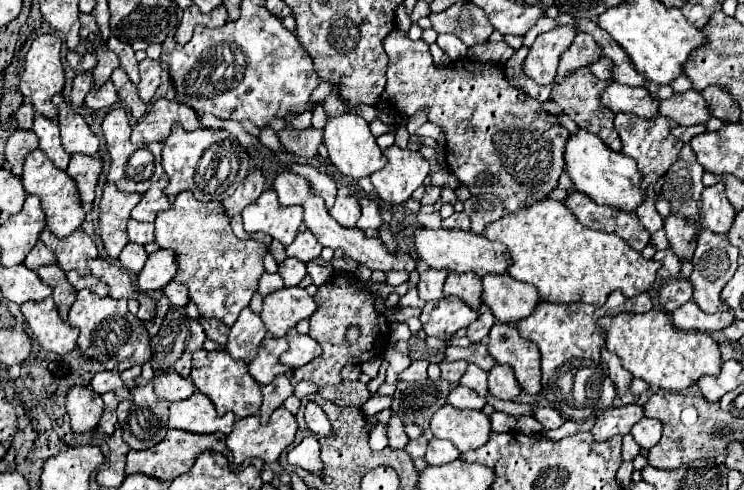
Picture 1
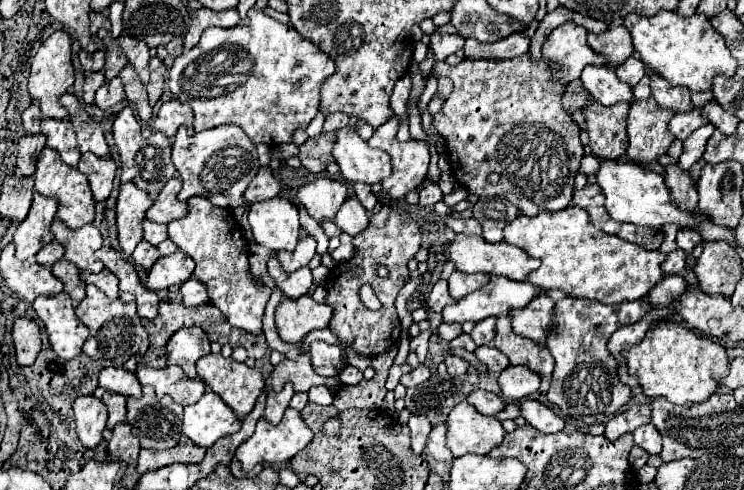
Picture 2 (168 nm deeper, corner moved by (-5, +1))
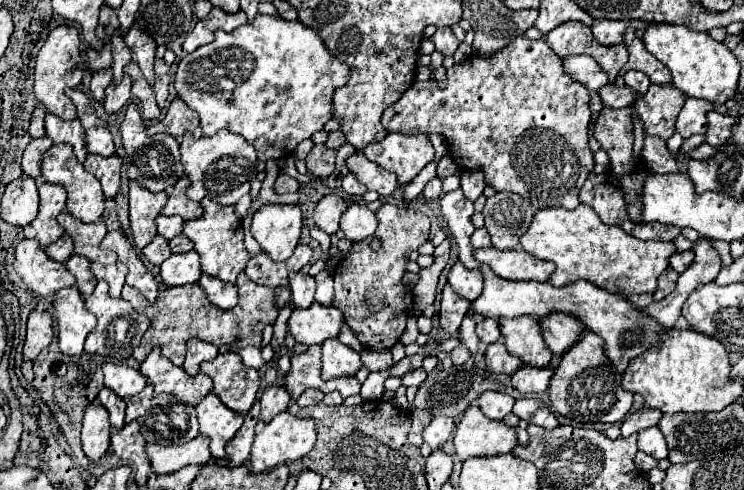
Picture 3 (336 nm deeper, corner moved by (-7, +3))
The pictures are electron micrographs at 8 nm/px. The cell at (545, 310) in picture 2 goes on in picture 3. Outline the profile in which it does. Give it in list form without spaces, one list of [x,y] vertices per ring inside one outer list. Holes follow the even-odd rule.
[[[548,313],[546,317],[540,317],[542,337],[554,355],[572,347],[578,341],[582,329],[582,323],[568,313]]]

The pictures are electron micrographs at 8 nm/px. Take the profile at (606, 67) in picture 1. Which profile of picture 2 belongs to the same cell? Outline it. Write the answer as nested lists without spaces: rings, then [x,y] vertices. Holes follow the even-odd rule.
[[[632,55],[630,59],[626,59],[622,65],[618,65],[616,67],[616,75],[622,79],[622,81],[626,81],[628,85],[636,85],[642,77],[644,77],[644,67],[642,67],[642,61],[636,57],[636,55]]]

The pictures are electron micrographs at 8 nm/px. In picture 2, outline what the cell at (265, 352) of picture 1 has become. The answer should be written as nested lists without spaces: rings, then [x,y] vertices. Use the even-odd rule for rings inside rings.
[[[298,355],[294,361],[290,359],[284,359],[280,365],[274,367],[272,371],[272,377],[270,377],[270,385],[274,391],[280,391],[286,383],[292,383],[294,385],[294,391],[300,393],[300,391],[308,391],[310,387],[316,387],[316,385],[324,385],[328,389],[338,389],[342,385],[340,379],[336,377],[320,377],[312,371],[312,363],[308,359],[308,355]]]

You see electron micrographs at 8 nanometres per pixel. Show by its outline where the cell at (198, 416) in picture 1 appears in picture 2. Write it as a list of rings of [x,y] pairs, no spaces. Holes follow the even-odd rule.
[[[206,391],[198,403],[184,407],[182,431],[188,439],[204,449],[210,449],[220,437],[234,435],[240,431],[240,425],[242,423],[234,411],[230,411],[212,391]]]

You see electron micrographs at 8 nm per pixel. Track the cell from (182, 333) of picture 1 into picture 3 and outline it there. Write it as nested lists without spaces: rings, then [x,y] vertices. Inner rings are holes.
[[[198,337],[188,339],[186,347],[188,347],[188,351],[186,351],[186,361],[184,361],[182,367],[188,375],[198,375],[200,363],[202,361],[212,361],[218,355],[218,347],[214,347],[210,343],[204,343]]]

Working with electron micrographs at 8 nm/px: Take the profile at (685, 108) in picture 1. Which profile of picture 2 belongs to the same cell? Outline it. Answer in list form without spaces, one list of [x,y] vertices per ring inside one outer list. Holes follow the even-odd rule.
[[[648,73],[648,75],[650,75],[650,91],[652,91],[652,97],[658,101],[658,105],[662,105],[664,109],[672,109],[672,111],[692,109],[690,91],[686,91],[686,87],[674,87],[672,83],[666,83],[666,79],[654,73]]]

